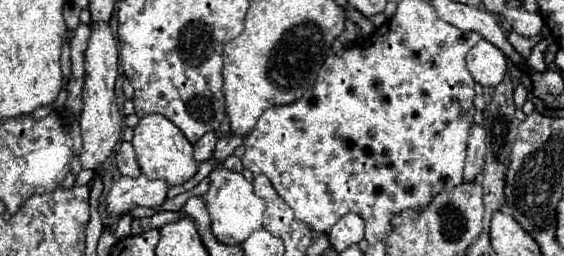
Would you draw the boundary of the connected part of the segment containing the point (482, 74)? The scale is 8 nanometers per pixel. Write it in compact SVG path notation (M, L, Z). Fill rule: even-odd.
M480 40L466 56L472 78L482 86L498 86L507 73L507 58L494 44Z

